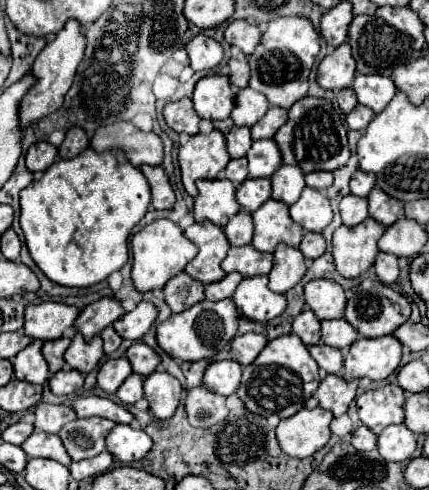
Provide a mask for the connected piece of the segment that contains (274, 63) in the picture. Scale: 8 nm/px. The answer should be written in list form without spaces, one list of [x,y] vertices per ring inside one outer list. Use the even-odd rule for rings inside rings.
[[[275,18],[269,22],[259,46],[249,58],[251,80],[249,86],[263,92],[271,106],[291,108],[297,100],[307,96],[307,78],[315,56],[319,54],[319,34],[307,18]]]

